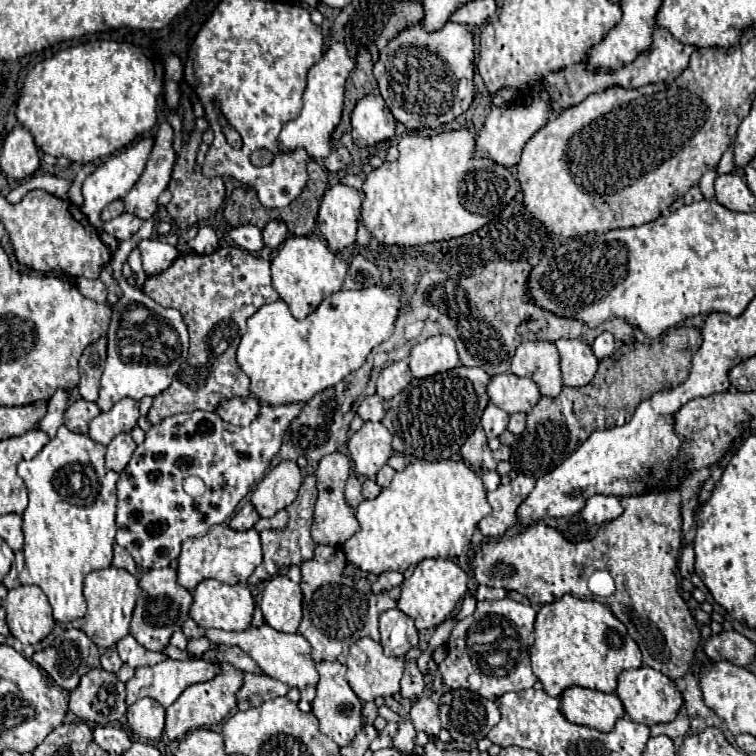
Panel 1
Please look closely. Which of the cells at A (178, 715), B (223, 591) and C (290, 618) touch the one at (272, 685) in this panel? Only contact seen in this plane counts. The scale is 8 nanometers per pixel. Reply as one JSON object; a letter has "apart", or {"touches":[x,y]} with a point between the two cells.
{"A":{"touches":[238,690]},"B":"apart","C":"apart"}

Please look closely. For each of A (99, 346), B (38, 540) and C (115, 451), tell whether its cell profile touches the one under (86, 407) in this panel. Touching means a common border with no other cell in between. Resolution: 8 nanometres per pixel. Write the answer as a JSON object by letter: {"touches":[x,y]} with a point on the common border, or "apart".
{"A":{"touches":[86,400]},"B":{"touches":[74,432]},"C":"apart"}

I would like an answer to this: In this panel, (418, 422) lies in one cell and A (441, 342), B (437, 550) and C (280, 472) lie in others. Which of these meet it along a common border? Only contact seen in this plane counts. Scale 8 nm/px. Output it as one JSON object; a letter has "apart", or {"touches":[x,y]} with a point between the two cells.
{"A":{"touches":[436,373]},"B":{"touches":[434,460]},"C":"apart"}

